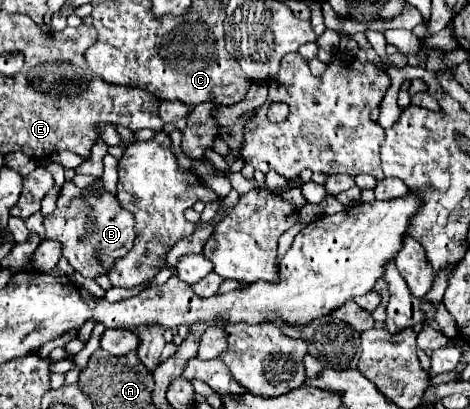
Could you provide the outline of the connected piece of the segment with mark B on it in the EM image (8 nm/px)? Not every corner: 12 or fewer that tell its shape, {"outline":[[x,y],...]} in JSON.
{"outline":[[72,181],[44,219],[82,277],[106,275],[134,241],[134,215],[112,193]]}

